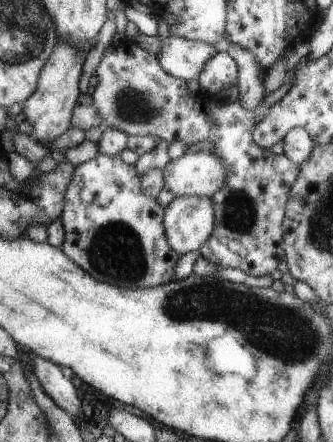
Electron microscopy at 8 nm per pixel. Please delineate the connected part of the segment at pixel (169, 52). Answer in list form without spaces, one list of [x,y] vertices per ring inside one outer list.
[[[168,35],[160,39],[157,64],[171,76],[193,80],[199,76],[204,64],[216,53],[213,45]]]

